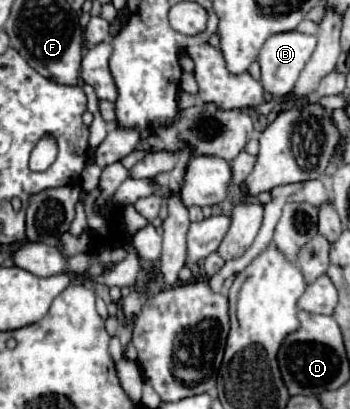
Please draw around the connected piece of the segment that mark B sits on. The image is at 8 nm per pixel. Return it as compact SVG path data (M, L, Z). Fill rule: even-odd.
M285 31L285 33L275 33L271 35L261 53L259 53L259 65L261 65L261 83L267 95L275 95L275 97L283 97L289 91L293 91L295 81L299 79L299 73L303 71L303 67L307 65L313 49L317 45L317 37L313 35L303 35L299 31Z

